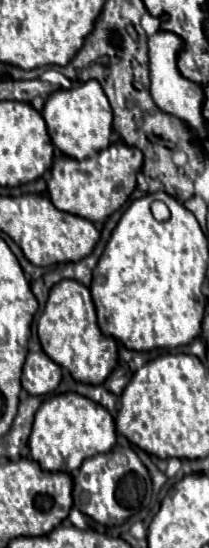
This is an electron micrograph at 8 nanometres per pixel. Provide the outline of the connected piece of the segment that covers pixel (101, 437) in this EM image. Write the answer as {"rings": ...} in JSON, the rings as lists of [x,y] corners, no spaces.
{"rings":[[[66,392],[54,394],[42,402],[34,416],[32,434],[28,440],[32,458],[48,472],[74,472],[80,464],[100,452],[112,450],[116,444],[116,424],[104,406],[98,406],[86,396]]]}

